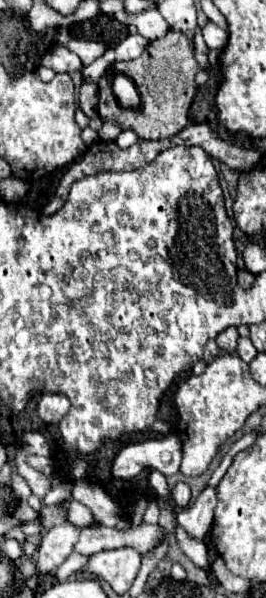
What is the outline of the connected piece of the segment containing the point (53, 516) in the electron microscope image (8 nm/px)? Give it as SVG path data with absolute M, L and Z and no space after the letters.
M55 505L55 507L43 507L43 509L39 511L39 523L41 523L45 529L51 529L51 527L55 527L55 525L61 523L61 521L63 521L63 515L61 515L59 505Z

